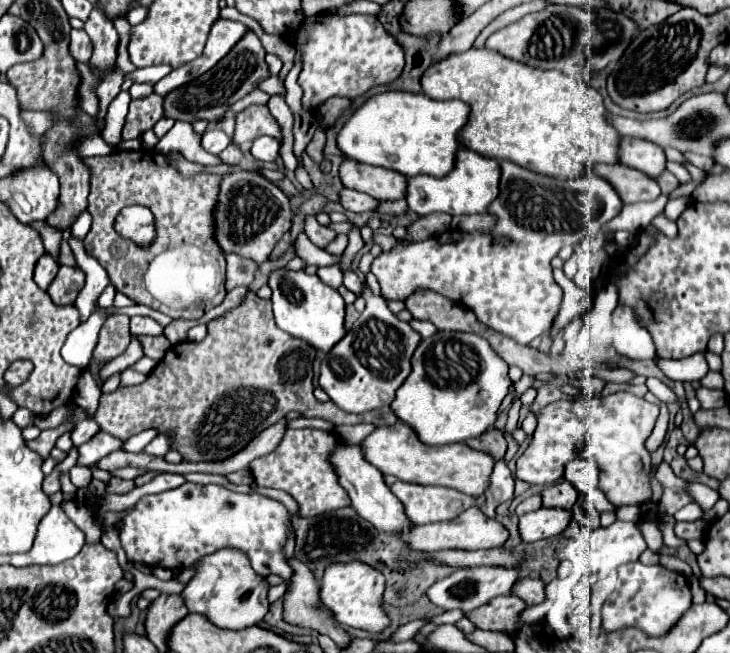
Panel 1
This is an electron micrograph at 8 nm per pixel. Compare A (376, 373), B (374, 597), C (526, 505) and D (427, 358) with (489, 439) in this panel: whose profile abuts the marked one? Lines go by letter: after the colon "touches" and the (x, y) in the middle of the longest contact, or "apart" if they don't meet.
A: apart
B: apart
C: apart
D: touches (478, 435)

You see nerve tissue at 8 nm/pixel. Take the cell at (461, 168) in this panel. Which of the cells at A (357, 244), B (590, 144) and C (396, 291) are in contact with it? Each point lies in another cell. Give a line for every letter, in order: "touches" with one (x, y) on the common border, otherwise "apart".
A: apart
B: touches (483, 155)
C: touches (498, 188)

